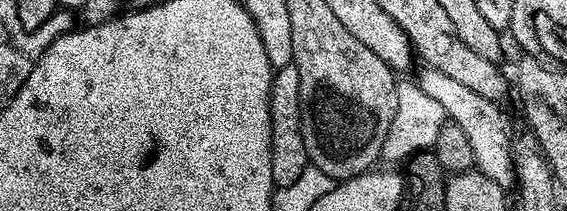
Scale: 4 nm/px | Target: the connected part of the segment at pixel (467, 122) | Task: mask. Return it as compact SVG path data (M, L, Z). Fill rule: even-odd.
M431 68L421 69L418 85L426 96L431 96L442 104L445 115L451 125L460 126L466 132L466 140L470 140L470 149L474 152L474 166L481 174L490 176L494 184L505 188L511 187L516 180L516 172L512 168L512 143L510 133L504 127L504 114L497 103L486 100L486 96L478 96L474 88L466 88L459 80L446 76L446 72L438 72Z

